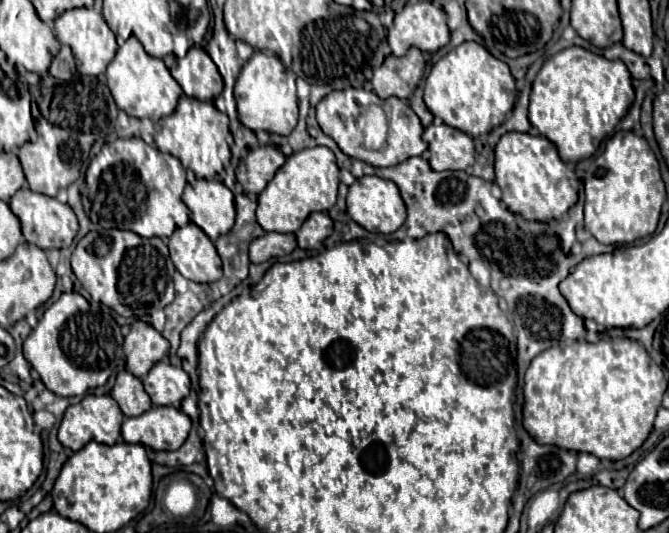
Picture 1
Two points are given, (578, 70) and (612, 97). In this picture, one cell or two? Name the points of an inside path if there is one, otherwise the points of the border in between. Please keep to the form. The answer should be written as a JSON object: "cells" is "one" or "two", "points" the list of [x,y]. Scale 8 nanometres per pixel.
{"cells":"one","points":[[597,78]]}

